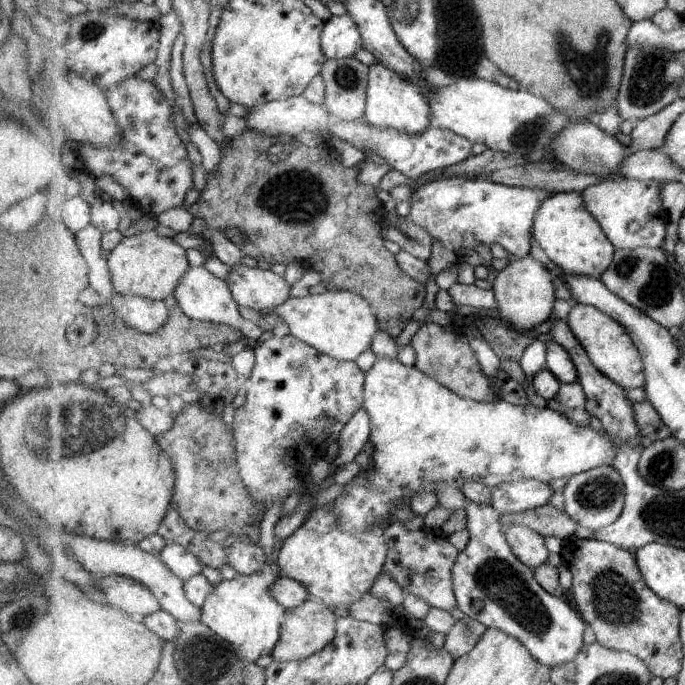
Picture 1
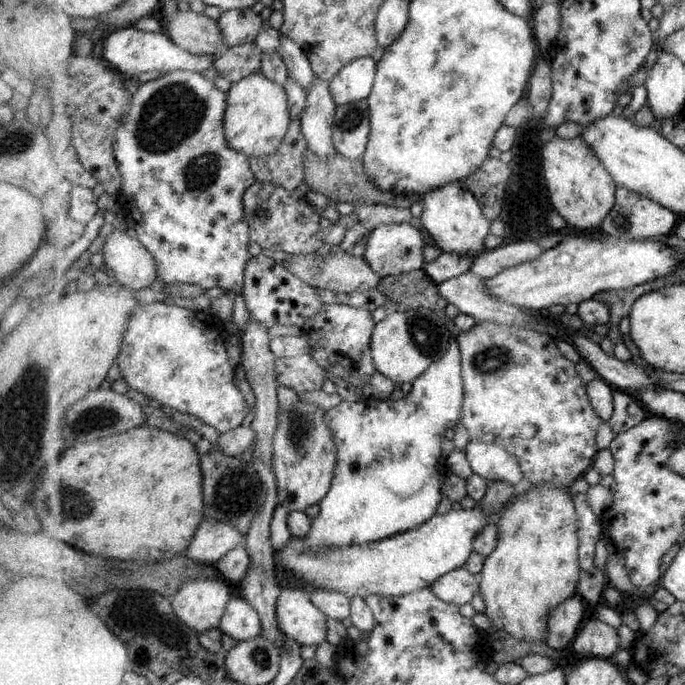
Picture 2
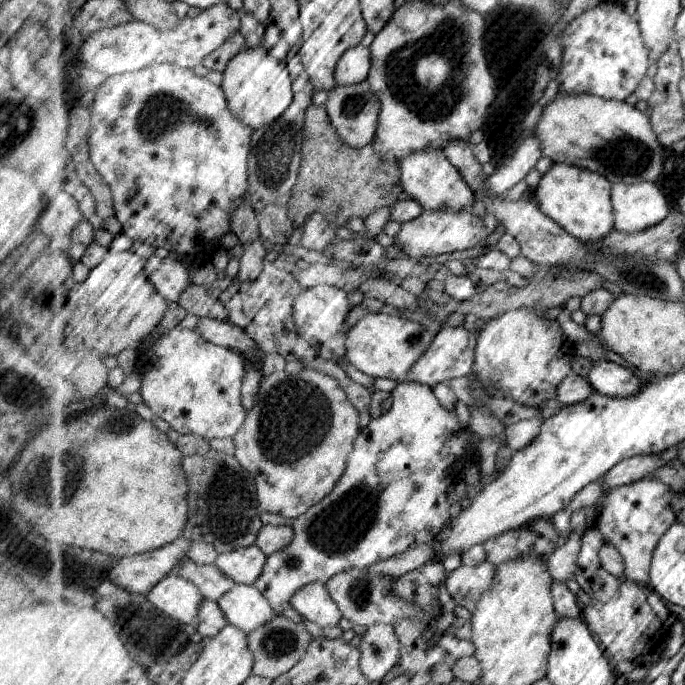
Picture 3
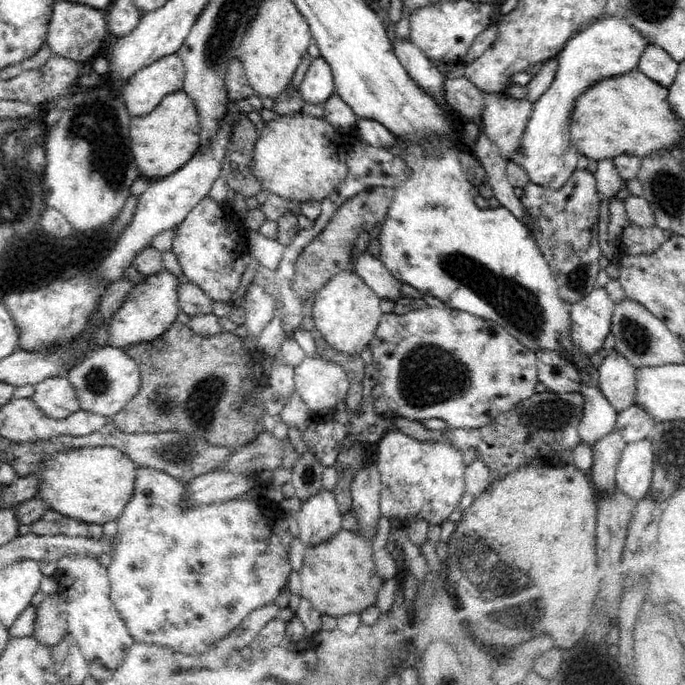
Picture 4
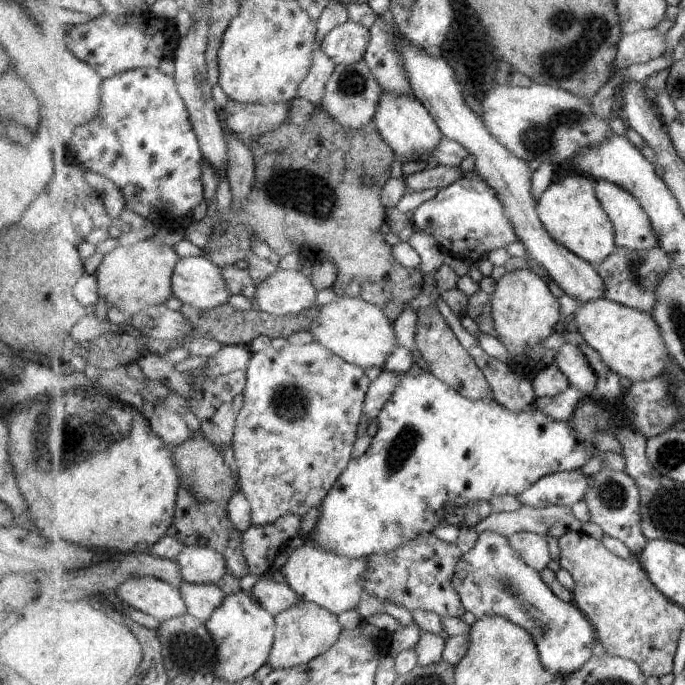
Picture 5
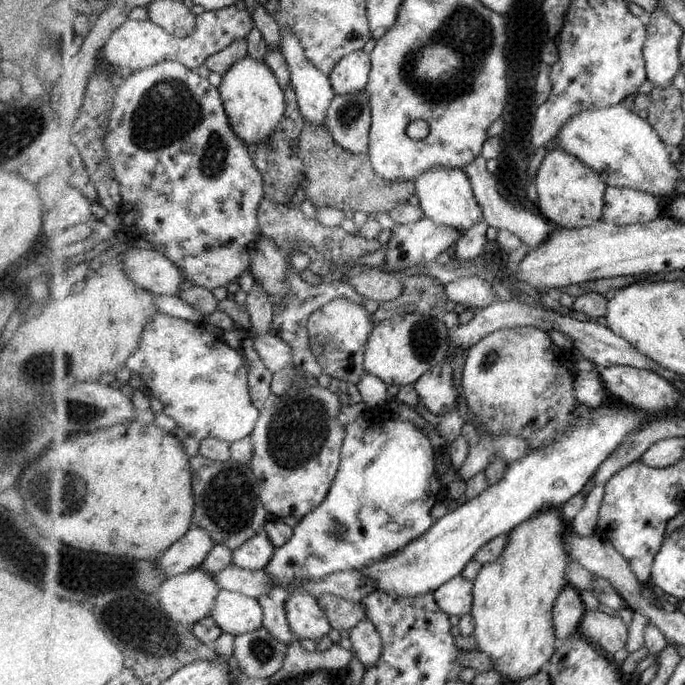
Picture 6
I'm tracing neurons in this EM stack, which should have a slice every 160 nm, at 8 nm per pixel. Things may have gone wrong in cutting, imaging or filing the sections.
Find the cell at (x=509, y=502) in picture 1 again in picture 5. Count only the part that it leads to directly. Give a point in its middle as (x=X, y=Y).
(x=566, y=489)

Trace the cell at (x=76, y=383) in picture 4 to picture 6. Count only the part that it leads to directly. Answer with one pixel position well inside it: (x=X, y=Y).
(x=350, y=118)

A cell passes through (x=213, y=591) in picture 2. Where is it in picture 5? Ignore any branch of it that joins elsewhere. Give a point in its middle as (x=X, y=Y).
(x=165, y=602)

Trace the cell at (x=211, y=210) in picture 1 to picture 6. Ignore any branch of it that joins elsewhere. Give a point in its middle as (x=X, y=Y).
(x=335, y=178)

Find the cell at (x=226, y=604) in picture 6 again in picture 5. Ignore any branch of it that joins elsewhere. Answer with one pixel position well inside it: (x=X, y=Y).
(x=276, y=598)

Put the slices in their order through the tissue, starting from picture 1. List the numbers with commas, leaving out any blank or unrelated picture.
1, 5, 4, 3, 6, 2

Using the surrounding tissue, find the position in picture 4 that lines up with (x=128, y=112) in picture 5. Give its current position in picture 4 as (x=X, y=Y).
(x=166, y=607)

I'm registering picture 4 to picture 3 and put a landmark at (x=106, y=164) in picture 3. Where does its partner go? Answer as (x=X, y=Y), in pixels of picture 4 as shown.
(x=226, y=621)

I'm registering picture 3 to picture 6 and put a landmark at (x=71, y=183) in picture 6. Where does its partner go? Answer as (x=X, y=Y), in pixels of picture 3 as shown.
(x=67, y=188)

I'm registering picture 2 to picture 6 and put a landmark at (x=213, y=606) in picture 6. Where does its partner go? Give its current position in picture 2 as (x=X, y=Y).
(x=220, y=607)

